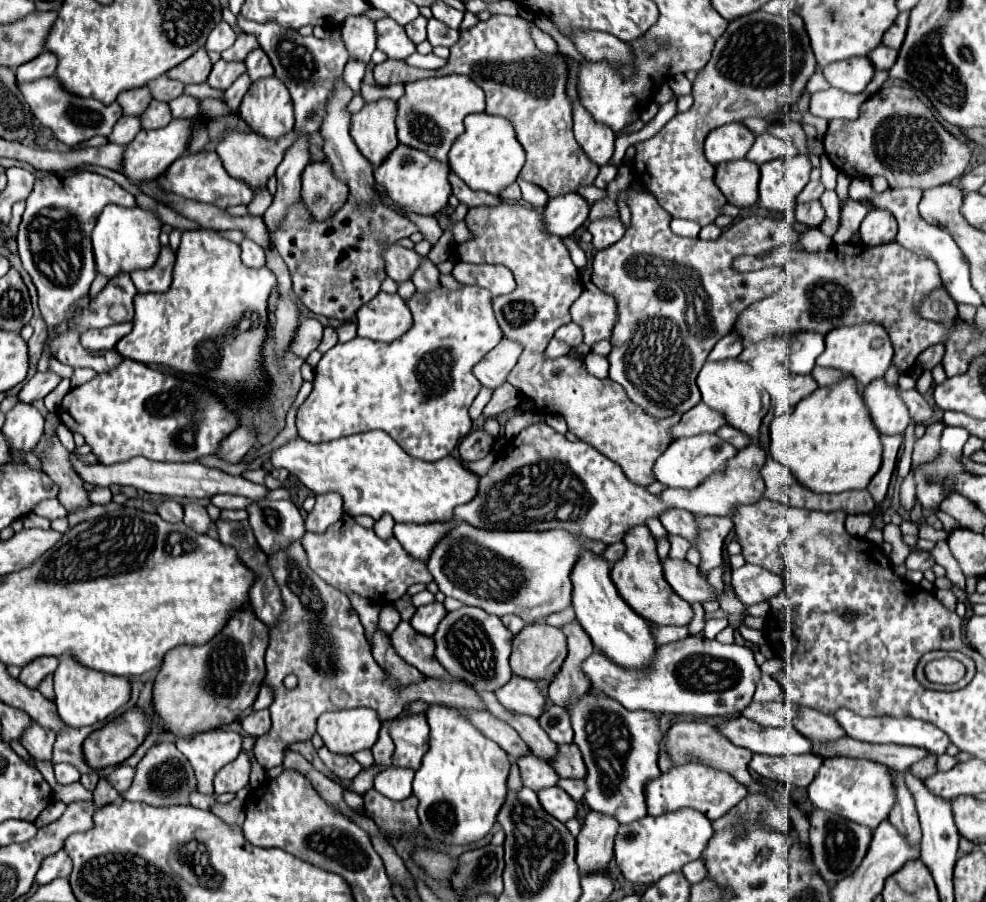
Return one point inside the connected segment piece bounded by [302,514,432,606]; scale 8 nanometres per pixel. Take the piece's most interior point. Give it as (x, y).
(353, 559)

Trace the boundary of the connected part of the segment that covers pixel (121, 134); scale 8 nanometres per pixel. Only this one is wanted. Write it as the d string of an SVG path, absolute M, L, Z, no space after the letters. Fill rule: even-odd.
M122 116L122 120L118 120L118 124L114 126L114 132L108 136L110 142L114 144L130 144L130 140L134 140L134 136L142 130L142 122L140 116Z

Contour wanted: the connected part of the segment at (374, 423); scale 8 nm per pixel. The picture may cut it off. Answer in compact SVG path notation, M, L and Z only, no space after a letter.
M468 284L458 290L438 286L434 292L416 290L416 294L406 300L406 306L412 312L414 324L402 338L388 344L354 338L346 344L336 344L322 356L314 370L314 388L296 414L300 438L306 442L330 442L378 428L388 432L412 458L434 462L448 456L470 432L472 420L468 408L482 388L472 368L502 340L502 330L492 312L490 292Z

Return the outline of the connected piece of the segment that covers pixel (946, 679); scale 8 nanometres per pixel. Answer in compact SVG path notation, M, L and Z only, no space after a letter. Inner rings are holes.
M954 658L932 660L926 666L926 678L930 682L938 682L938 684L956 684L958 680L962 680L964 674L966 674L966 668Z

